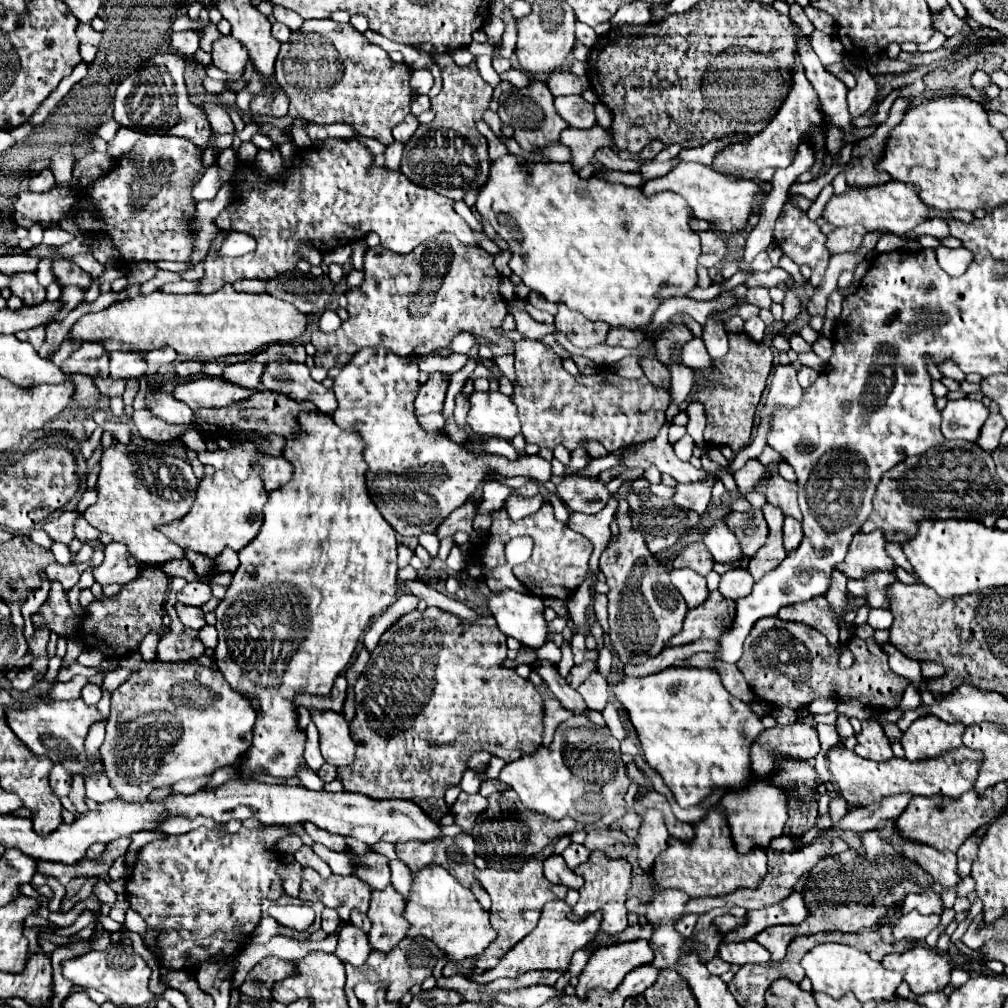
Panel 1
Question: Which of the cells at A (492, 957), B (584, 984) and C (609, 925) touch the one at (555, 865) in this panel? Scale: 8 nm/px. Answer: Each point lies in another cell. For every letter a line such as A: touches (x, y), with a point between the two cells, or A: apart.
A: touches (549, 879)
B: apart
C: touches (581, 876)

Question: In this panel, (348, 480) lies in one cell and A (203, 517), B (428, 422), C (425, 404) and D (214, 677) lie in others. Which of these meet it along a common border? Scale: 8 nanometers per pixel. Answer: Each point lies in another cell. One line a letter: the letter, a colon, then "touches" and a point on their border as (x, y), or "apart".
A: touches (260, 526)
B: apart
C: apart
D: touches (230, 686)

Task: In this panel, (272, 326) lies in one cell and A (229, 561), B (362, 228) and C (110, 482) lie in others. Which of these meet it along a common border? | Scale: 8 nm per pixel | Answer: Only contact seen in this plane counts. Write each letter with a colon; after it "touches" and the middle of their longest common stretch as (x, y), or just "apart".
A: apart
B: touches (216, 290)
C: apart

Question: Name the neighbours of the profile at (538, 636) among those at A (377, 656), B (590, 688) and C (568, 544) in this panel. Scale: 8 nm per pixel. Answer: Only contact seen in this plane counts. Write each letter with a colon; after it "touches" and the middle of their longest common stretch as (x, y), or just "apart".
A: touches (497, 625)
B: apart
C: touches (535, 595)

